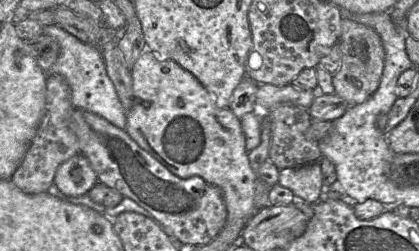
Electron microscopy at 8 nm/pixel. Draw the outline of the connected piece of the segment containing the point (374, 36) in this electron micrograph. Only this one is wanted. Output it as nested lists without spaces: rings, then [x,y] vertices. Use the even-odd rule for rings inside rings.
[[[343,18],[338,41],[341,51],[339,69],[332,75],[334,93],[348,106],[363,103],[378,88],[384,67],[385,51],[380,35],[372,28]]]

